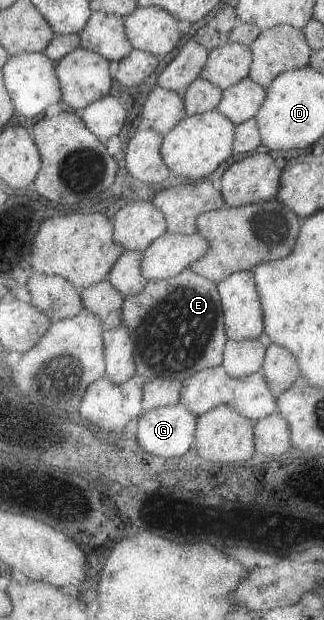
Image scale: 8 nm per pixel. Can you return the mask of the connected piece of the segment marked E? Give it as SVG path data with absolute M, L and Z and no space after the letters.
M190 267L176 277L163 279L159 282L148 281L143 294L126 297L123 305L123 325L131 331L132 338L136 342L137 374L142 374L145 380L146 378L148 380L154 380L154 378L186 380L204 368L223 365L224 358L222 356L224 356L224 348L228 344L229 336L226 330L219 283L198 275Z

